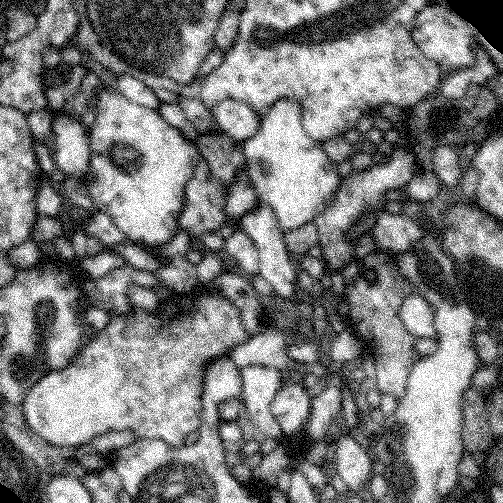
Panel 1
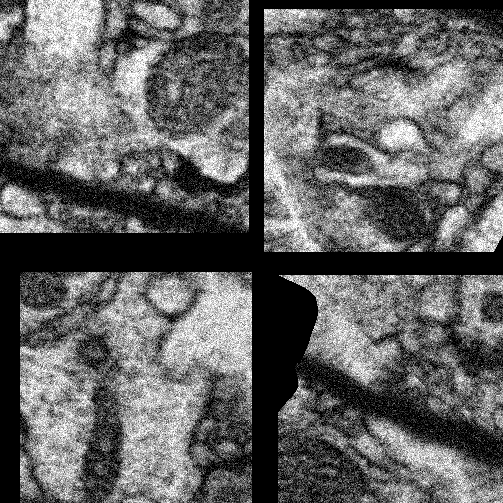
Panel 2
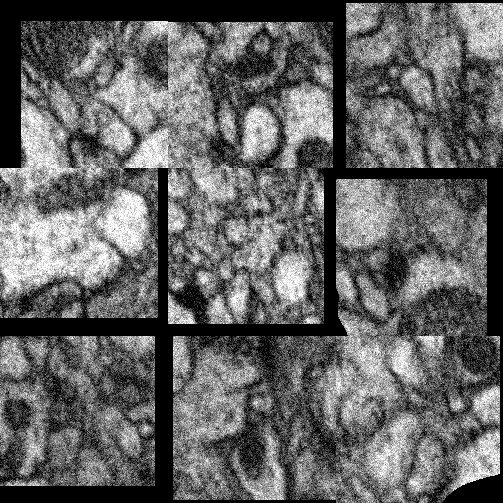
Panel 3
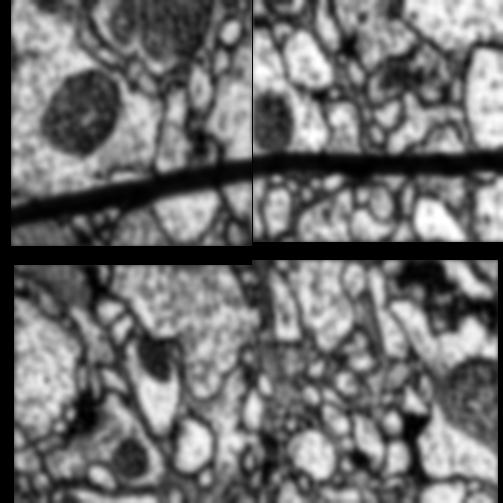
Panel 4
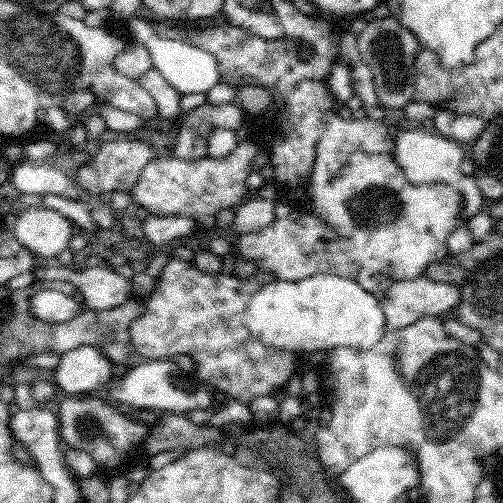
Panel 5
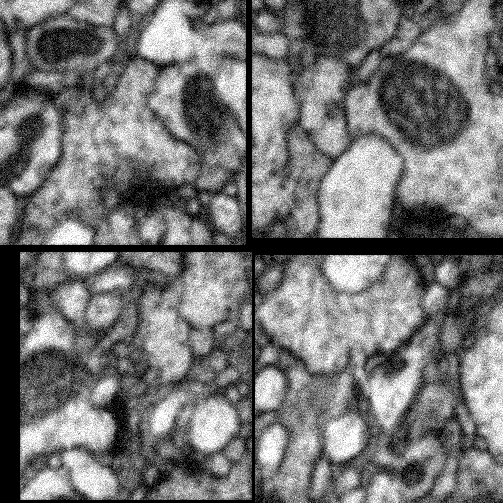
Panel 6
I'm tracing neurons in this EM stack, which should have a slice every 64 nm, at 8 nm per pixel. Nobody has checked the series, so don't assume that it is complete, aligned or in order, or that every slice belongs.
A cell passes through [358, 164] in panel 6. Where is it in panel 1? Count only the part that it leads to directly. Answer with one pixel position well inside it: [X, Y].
[292, 175]

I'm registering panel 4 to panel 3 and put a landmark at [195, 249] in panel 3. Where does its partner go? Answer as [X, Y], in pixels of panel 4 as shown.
[386, 384]

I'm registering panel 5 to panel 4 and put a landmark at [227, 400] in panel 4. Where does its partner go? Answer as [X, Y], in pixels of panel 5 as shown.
[123, 320]

